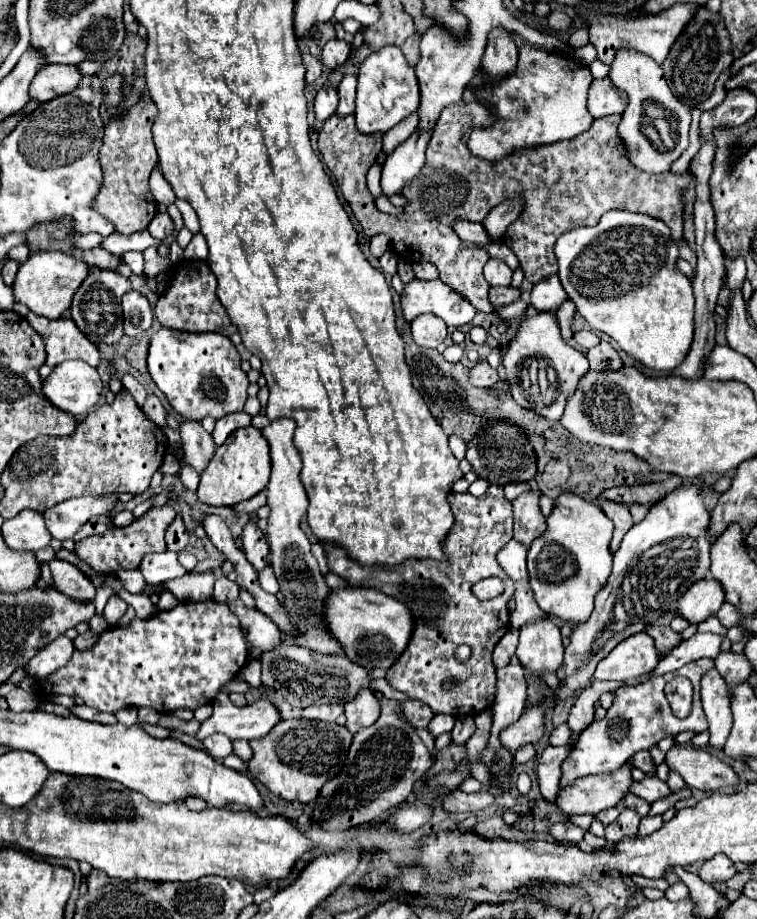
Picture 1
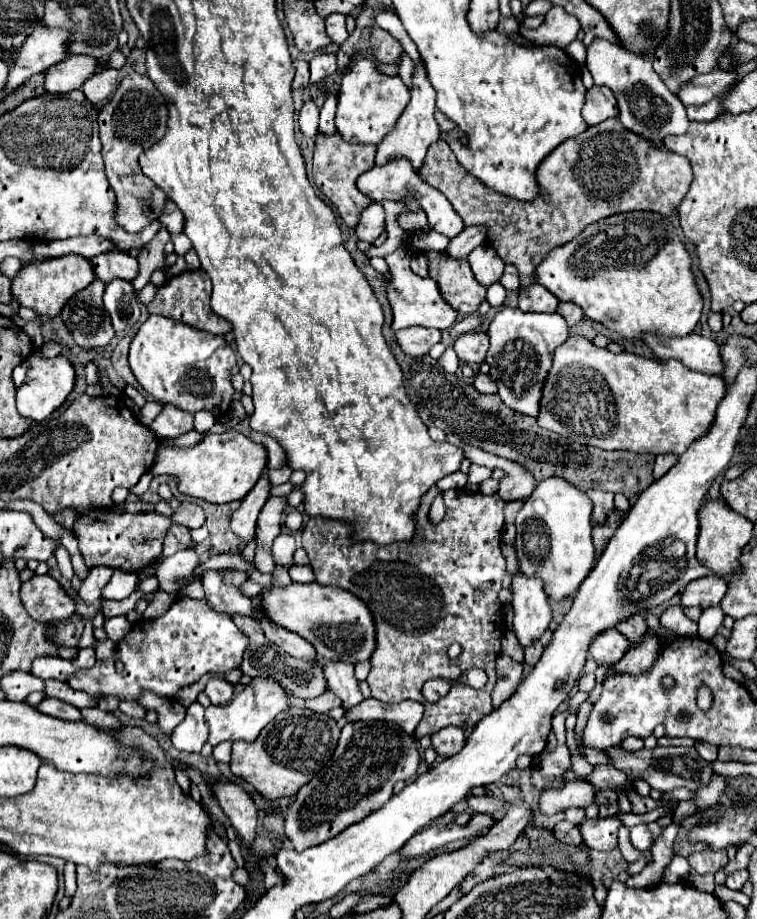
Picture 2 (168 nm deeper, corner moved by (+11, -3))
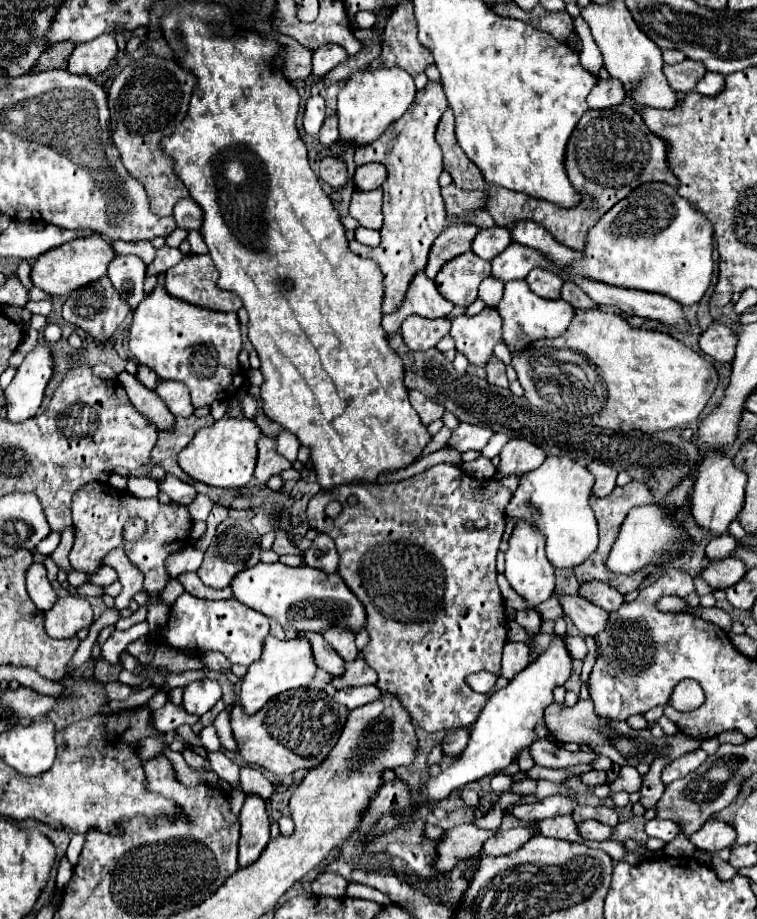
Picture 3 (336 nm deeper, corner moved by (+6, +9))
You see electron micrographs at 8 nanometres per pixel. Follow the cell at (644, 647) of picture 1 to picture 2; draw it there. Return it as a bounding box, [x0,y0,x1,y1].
[589,628,629,666]

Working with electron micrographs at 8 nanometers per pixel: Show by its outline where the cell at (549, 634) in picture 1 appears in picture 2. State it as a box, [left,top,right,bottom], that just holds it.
[513,572,551,648]

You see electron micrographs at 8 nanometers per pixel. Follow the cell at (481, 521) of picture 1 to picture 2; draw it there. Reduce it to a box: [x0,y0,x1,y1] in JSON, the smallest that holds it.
[303,486,505,738]

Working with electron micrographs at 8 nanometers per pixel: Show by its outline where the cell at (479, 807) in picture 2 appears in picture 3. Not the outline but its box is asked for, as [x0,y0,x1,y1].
[510,778,536,794]

